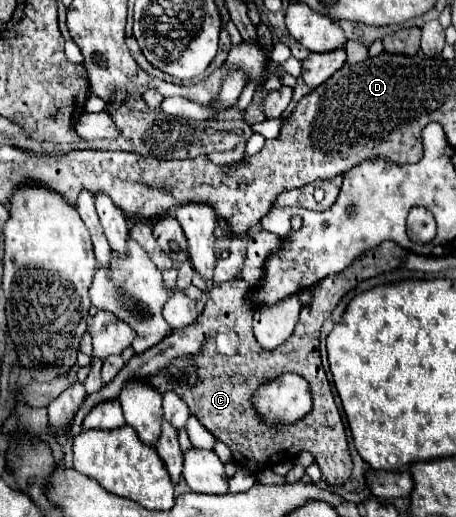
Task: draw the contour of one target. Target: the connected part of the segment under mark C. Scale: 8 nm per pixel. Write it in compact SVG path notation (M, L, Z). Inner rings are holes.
M382 242L380 246L370 248L366 254L356 258L354 264L348 266L342 274L322 278L316 286L310 288L312 302L302 306L300 320L292 336L272 352L264 350L252 334L254 308L246 304L246 292L250 292L252 286L244 286L244 280L240 278L214 284L212 290L208 292L208 302L204 306L204 312L198 316L198 320L192 326L172 330L170 336L166 336L166 340L162 340L158 346L132 356L124 364L122 372L118 372L118 376L110 384L106 384L100 392L90 394L86 398L86 402L80 406L74 418L72 432L80 434L82 418L94 404L116 400L122 384L128 378L138 376L150 380L150 384L158 392L172 390L178 396L182 396L182 400L190 408L190 414L194 414L202 422L202 426L214 434L216 440L222 440L232 450L232 460L242 468L250 472L260 472L270 464L276 466L280 462L294 462L300 450L312 450L324 480L332 486L342 486L352 472L352 458L348 452L348 442L346 442L340 412L334 404L328 378L320 364L320 352L318 352L320 328L348 290L352 290L358 282L366 278L378 276L386 270L400 268L406 256L408 252L396 242ZM286 372L296 372L308 380L314 406L304 420L298 420L294 424L266 424L256 414L252 398L262 384L268 384L270 380Z

